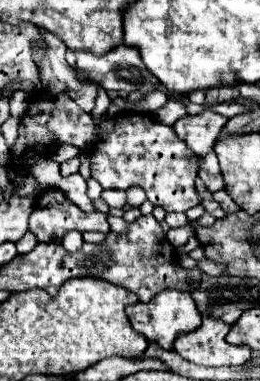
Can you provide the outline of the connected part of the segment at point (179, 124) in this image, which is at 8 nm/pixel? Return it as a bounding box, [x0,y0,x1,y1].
[173,110,227,156]

